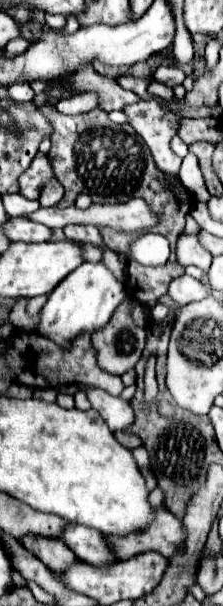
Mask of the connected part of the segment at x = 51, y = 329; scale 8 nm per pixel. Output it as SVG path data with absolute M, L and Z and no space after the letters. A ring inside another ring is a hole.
M85 261L75 271L71 271L65 281L61 281L49 295L49 301L41 311L41 323L37 331L41 335L47 335L61 347L69 347L69 343L77 335L103 327L111 319L113 311L125 301L125 297L127 295L123 283L105 267L105 263Z

